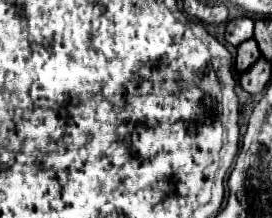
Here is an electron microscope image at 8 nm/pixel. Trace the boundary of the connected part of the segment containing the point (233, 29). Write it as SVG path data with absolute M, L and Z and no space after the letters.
M237 17L237 19L233 19L233 21L227 23L225 39L233 47L241 45L243 41L247 41L251 37L253 37L253 19L251 17Z

